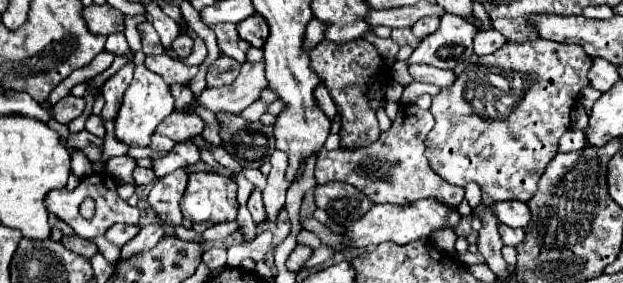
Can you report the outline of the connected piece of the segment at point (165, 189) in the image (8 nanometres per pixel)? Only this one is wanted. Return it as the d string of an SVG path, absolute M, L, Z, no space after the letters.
M177 169L171 175L165 175L155 181L147 197L147 203L163 225L179 227L183 223L179 201L185 193L185 187L187 187L187 173L183 169Z

